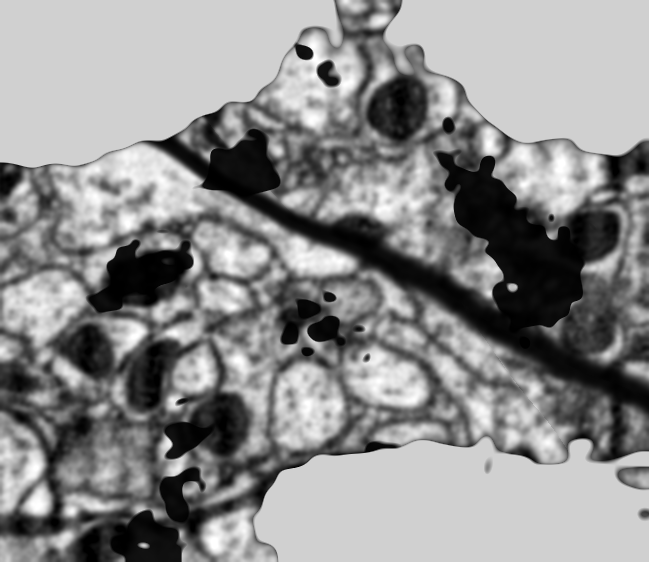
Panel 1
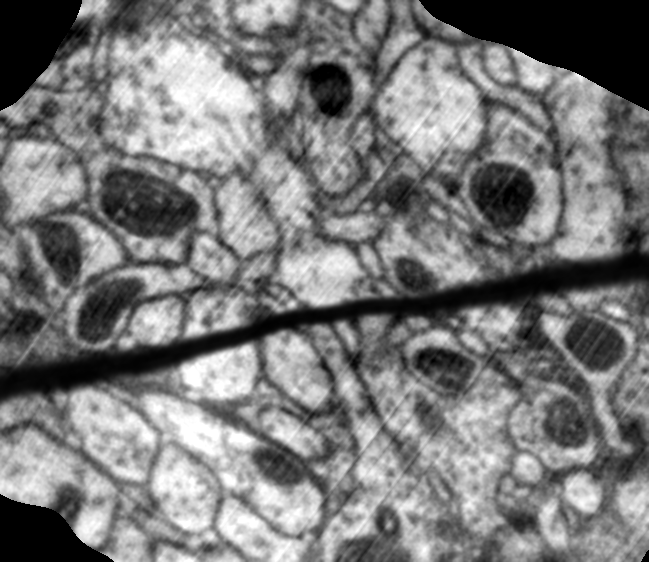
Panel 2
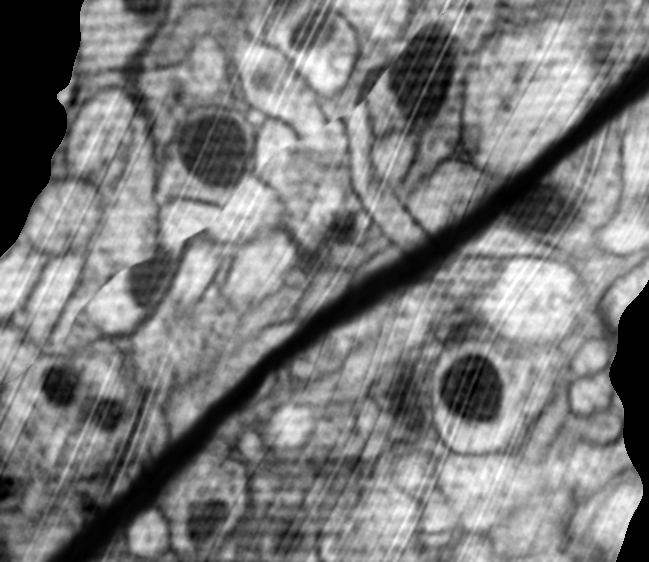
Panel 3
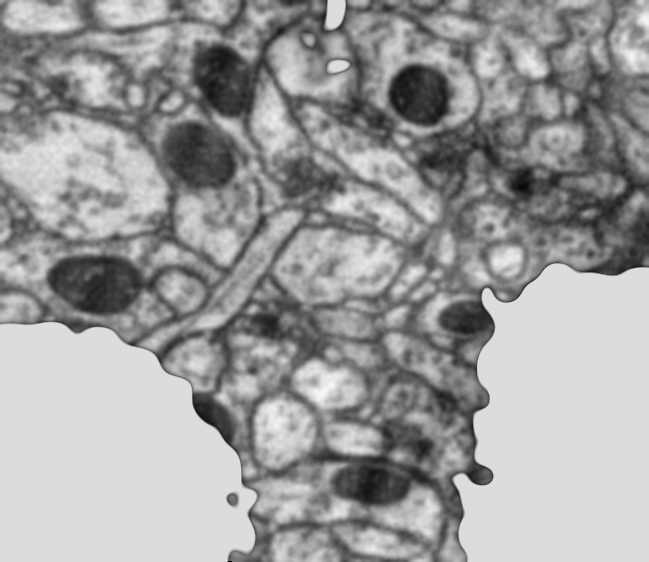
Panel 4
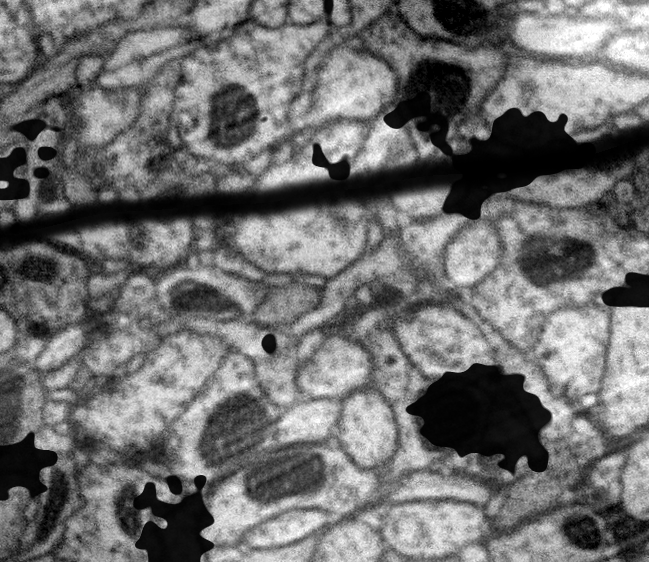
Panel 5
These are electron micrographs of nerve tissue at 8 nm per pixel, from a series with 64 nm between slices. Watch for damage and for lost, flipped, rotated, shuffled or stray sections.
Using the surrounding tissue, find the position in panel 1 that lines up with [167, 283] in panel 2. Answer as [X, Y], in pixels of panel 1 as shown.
[190, 332]

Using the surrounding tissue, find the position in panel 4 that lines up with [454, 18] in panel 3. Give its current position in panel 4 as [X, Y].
[41, 269]

